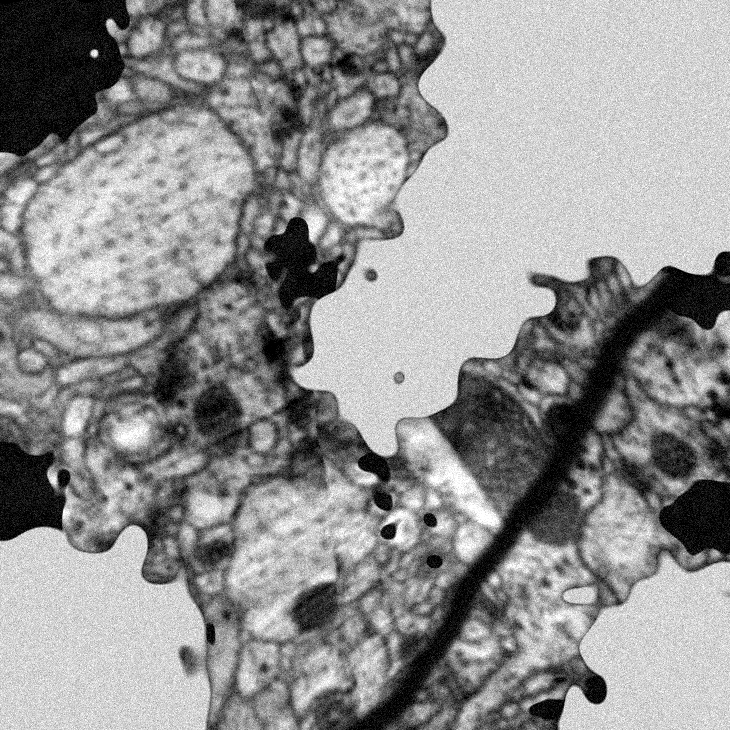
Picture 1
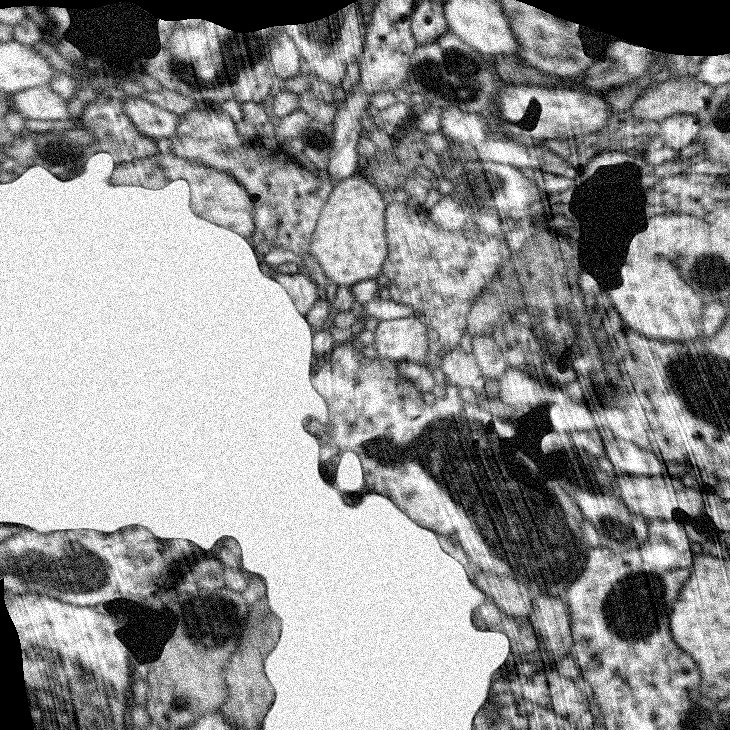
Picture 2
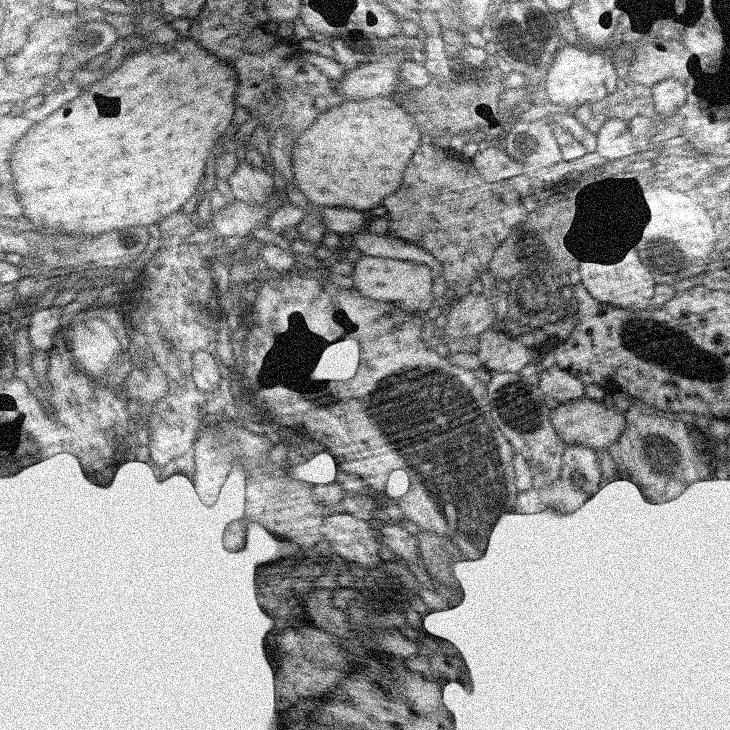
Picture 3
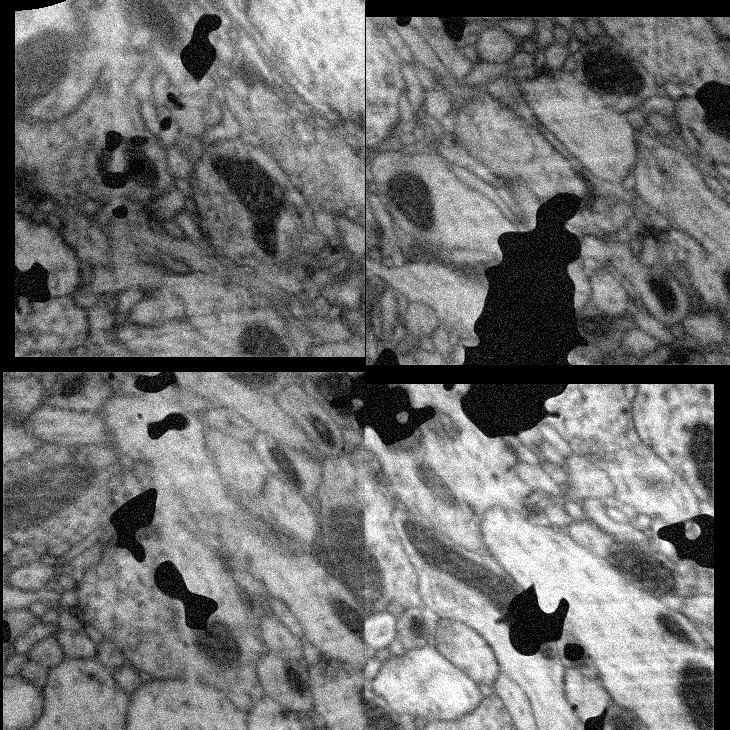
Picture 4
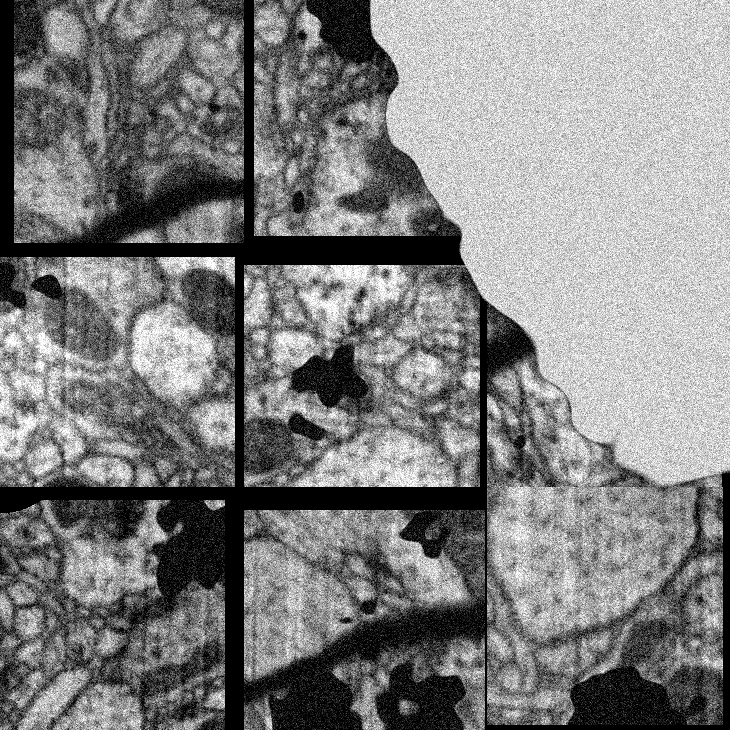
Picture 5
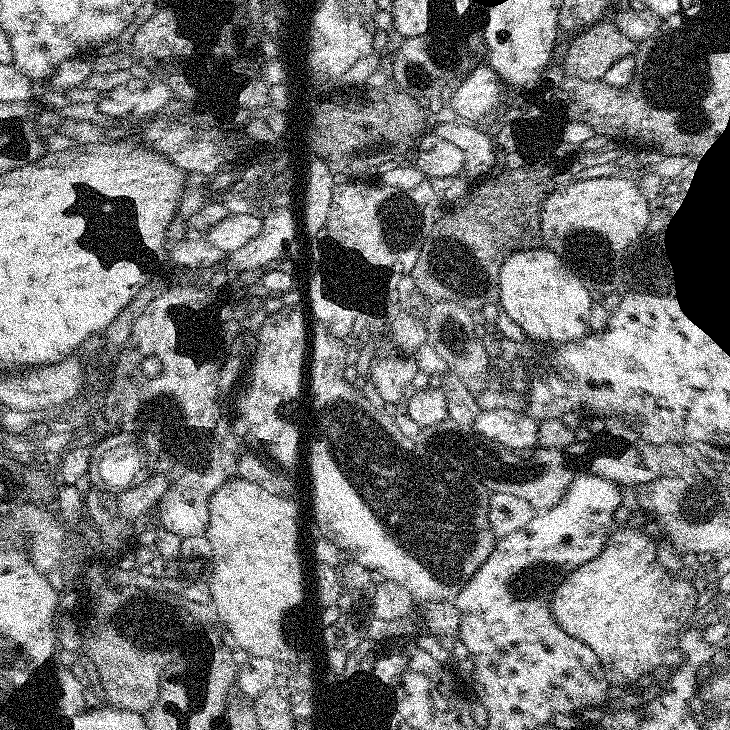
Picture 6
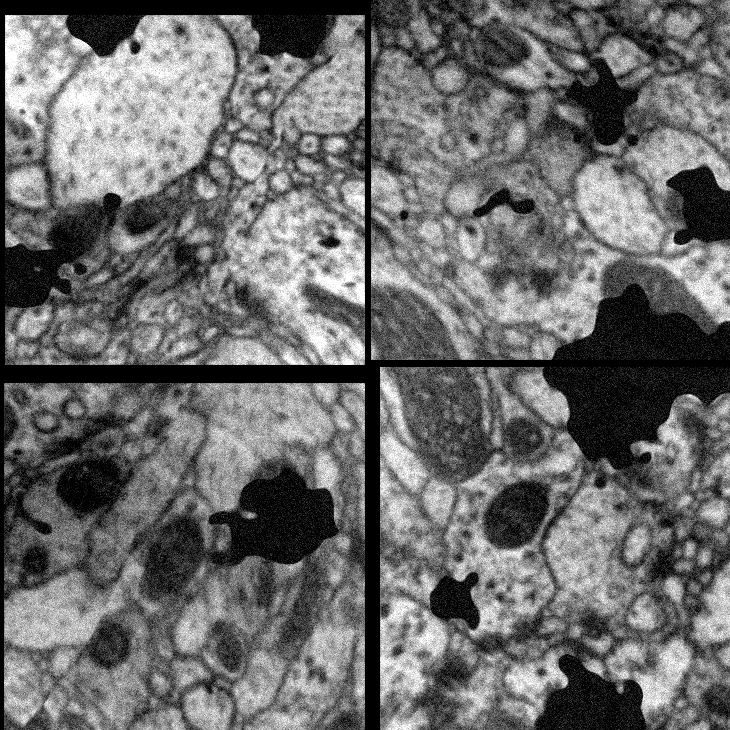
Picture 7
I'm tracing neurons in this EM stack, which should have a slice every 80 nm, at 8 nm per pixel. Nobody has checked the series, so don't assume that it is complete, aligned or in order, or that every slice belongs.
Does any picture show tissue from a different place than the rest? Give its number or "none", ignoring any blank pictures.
4

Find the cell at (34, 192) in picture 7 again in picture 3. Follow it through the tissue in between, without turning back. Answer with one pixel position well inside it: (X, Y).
(3, 203)

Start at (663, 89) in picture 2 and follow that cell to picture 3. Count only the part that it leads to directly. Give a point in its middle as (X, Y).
(659, 59)

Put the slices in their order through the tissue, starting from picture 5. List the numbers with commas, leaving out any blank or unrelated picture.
5, 6, 1, 3, 2, 7

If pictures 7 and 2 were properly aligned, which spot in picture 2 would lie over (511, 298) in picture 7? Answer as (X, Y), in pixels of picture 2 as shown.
(569, 406)

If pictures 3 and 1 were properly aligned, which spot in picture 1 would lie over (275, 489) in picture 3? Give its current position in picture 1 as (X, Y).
(336, 507)

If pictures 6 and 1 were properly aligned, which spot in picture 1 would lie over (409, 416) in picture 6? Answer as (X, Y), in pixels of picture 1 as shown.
(530, 387)

